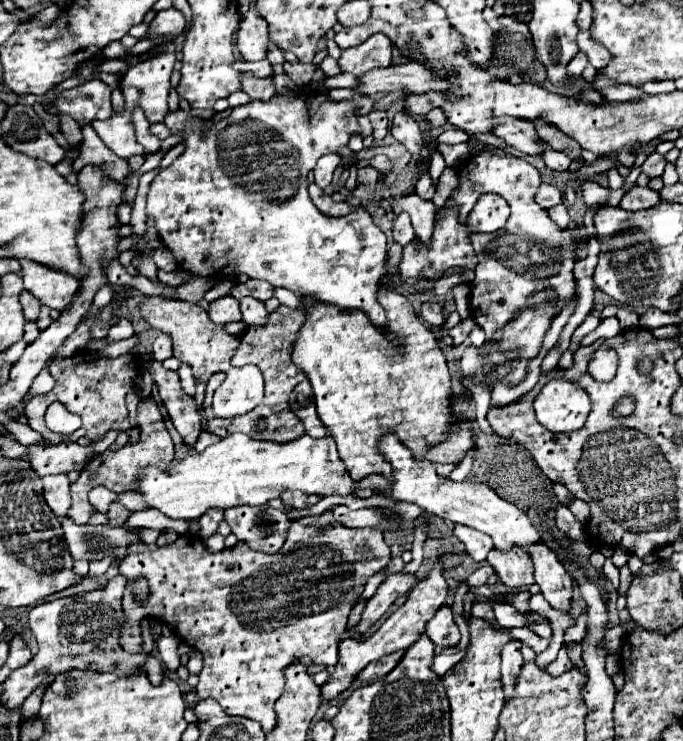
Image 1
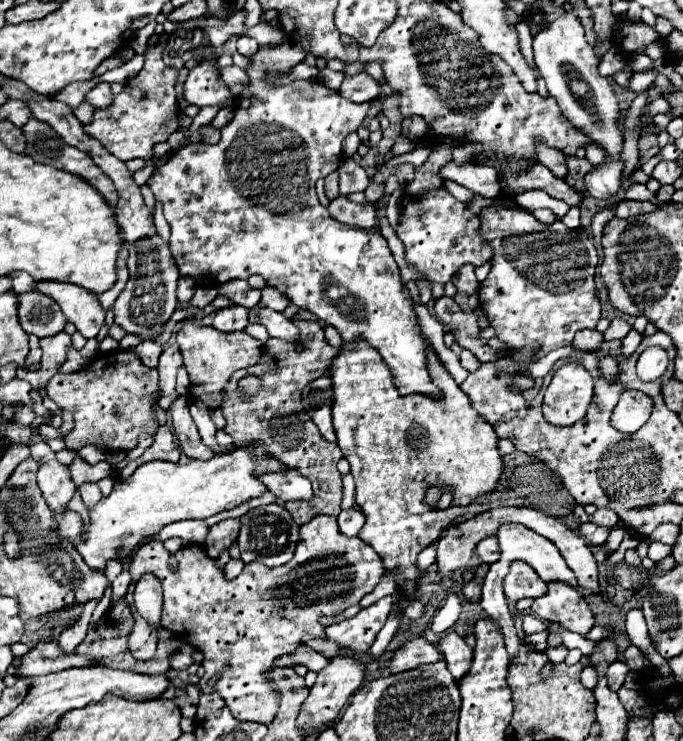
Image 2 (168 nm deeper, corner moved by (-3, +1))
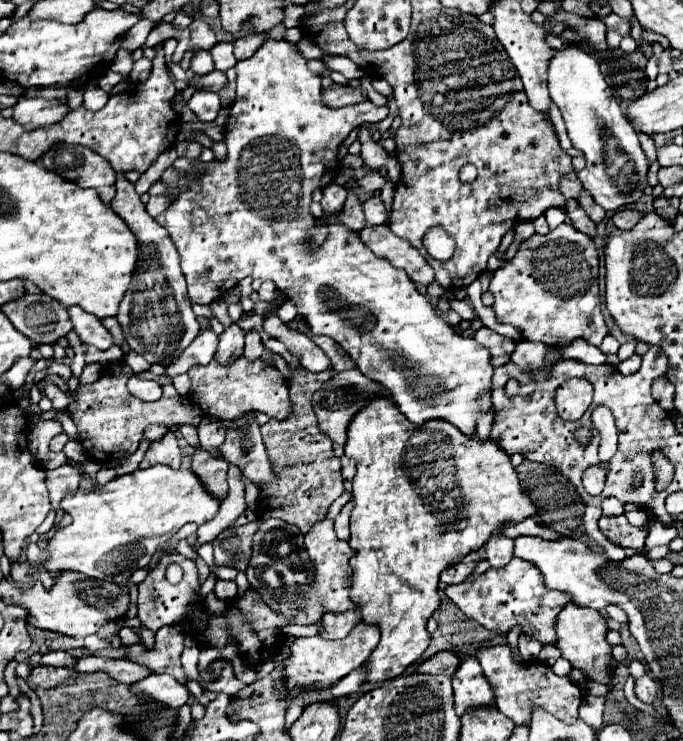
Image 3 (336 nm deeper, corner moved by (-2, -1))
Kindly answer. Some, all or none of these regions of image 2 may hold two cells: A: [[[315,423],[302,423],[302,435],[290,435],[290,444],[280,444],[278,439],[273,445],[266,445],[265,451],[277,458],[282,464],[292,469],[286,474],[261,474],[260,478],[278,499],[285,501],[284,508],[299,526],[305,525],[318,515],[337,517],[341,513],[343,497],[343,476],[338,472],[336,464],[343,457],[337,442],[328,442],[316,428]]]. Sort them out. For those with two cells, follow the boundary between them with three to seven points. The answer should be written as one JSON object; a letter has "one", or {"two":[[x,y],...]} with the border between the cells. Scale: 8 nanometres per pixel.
{"A":{"two":[[292,469],[295,468],[310,482],[312,495],[307,500],[290,499],[285,501]]}}

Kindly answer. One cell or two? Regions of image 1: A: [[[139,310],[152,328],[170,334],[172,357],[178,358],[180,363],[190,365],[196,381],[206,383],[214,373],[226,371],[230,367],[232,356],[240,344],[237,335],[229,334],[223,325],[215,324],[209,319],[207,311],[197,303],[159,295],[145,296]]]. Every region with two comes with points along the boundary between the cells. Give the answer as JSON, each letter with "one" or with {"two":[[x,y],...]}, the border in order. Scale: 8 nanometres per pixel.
{"A":"one"}

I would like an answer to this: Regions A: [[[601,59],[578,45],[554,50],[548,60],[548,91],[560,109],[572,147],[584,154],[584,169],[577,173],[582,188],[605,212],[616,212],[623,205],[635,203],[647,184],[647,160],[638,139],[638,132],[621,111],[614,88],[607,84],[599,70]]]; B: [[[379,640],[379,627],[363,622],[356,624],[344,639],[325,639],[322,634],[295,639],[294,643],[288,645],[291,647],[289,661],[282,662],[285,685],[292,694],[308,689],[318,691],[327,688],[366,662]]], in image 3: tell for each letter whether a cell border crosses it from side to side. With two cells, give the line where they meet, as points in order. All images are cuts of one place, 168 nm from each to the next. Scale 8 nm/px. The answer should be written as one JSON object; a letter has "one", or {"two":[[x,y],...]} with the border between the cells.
{"A":"one","B":"one"}

